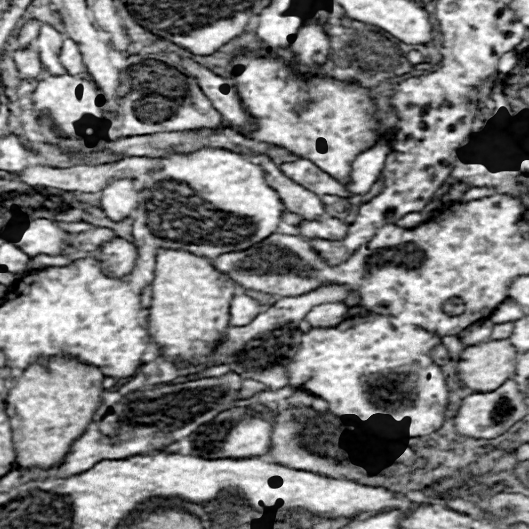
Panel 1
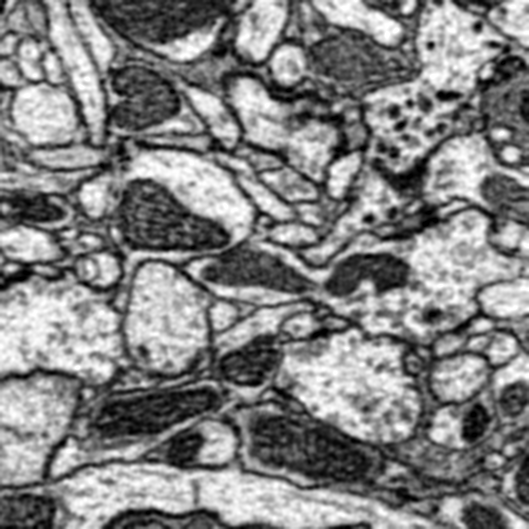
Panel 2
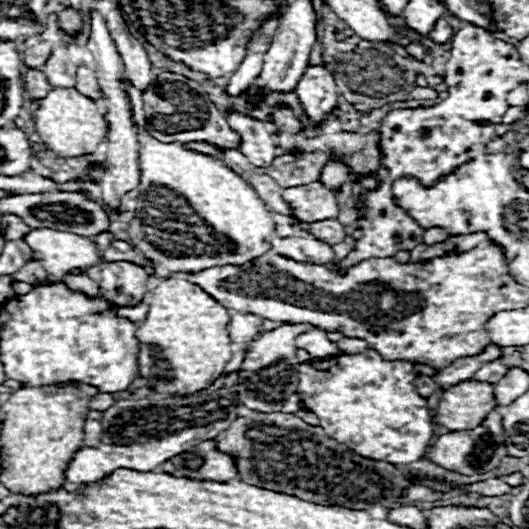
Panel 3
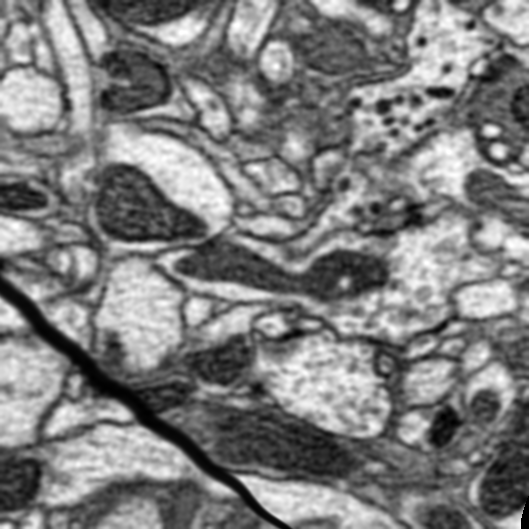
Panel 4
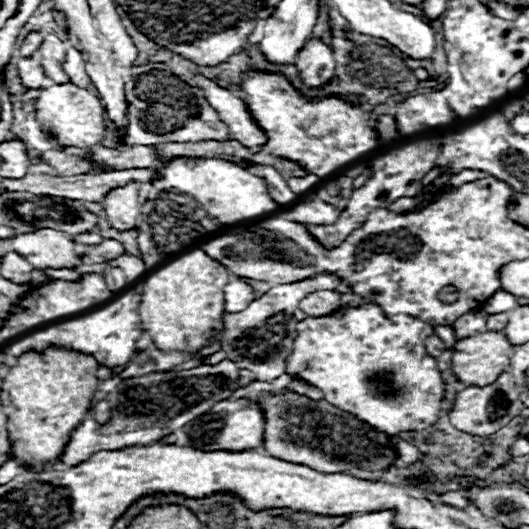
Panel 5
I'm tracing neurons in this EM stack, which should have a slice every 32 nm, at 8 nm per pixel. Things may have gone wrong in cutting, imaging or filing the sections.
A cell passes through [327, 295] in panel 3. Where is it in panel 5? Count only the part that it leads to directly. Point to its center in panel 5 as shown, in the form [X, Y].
[402, 261]

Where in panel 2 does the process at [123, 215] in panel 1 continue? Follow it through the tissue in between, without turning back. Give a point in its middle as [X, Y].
[93, 192]

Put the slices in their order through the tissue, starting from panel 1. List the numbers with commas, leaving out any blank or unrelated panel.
1, 5, 2, 4, 3

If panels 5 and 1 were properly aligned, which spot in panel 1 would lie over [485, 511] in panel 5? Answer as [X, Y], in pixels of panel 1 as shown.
[487, 514]

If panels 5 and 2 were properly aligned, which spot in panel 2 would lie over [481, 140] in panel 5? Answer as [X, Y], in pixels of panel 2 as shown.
[469, 170]

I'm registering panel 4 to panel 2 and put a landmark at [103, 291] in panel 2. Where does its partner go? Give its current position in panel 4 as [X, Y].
[76, 283]

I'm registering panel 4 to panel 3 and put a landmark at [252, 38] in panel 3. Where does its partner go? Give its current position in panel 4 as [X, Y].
[214, 11]

